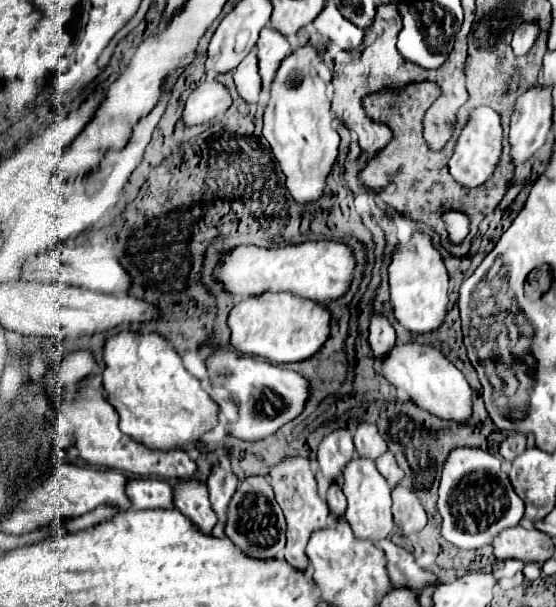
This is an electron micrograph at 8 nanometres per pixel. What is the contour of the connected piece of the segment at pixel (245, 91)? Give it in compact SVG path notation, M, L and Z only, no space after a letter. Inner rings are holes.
M251 50L241 60L241 64L233 72L233 78L235 78L237 92L239 92L239 96L245 102L259 102L261 78L259 78L259 72L257 72L257 56L255 56L255 50Z

